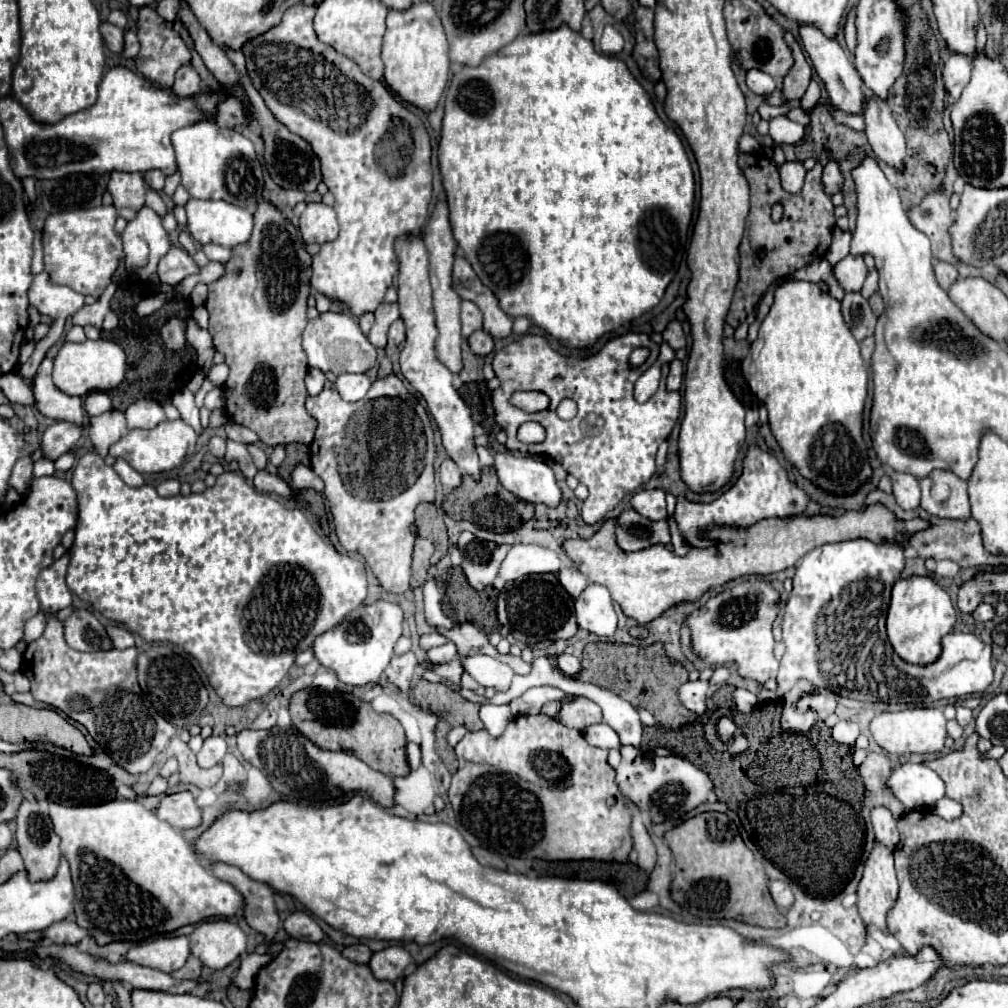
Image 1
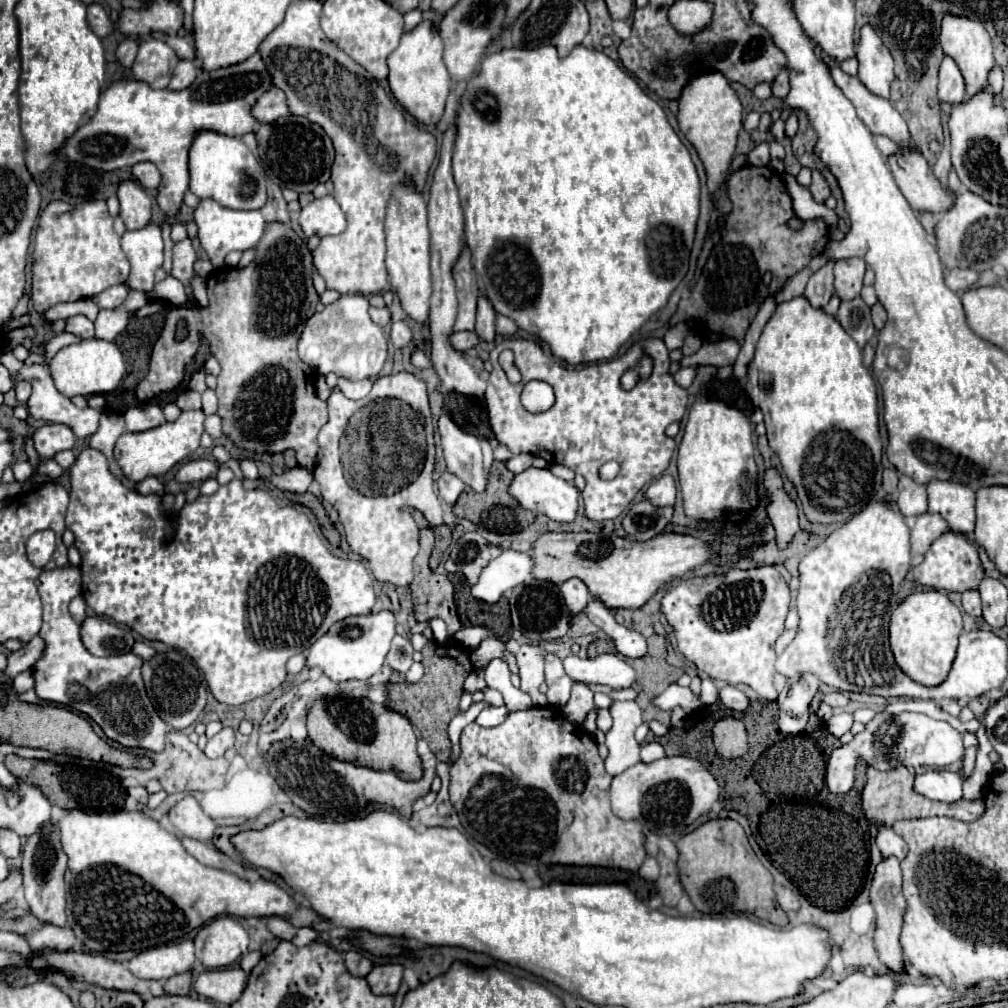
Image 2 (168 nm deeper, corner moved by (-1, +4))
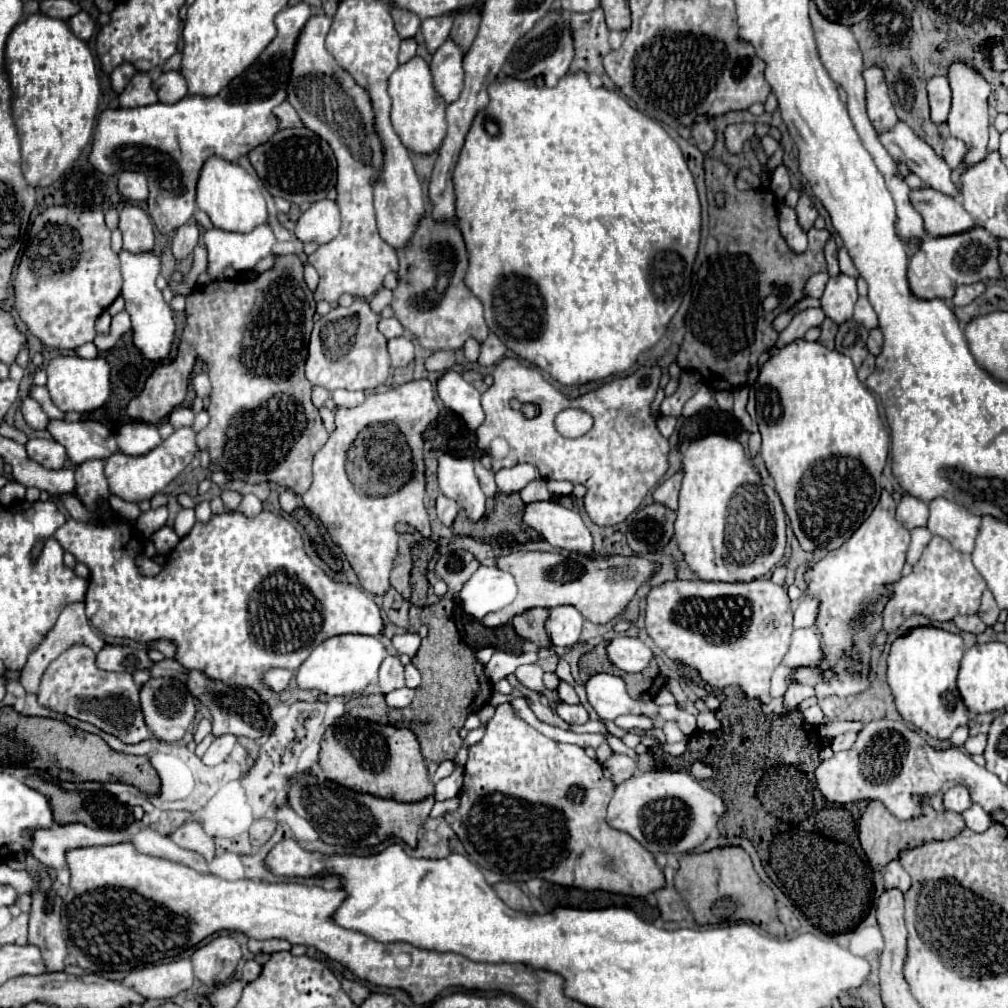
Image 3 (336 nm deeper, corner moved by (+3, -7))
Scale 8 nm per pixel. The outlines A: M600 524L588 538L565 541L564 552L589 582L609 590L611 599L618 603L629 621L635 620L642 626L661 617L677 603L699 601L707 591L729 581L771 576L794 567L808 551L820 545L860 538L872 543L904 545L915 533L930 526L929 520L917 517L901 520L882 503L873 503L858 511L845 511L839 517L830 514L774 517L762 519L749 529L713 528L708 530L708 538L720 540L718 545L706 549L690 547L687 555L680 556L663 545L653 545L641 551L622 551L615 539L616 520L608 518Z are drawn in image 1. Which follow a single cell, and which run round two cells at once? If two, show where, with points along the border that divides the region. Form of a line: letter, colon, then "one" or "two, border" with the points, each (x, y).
A: one

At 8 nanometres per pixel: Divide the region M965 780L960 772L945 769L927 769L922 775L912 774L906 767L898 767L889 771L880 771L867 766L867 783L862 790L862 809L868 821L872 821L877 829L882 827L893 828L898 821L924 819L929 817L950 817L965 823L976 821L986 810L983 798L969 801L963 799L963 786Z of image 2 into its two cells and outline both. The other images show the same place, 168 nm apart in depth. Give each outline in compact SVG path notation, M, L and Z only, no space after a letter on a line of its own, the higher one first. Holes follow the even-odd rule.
M867 766L867 783L862 790L862 809L868 821L872 821L877 829L882 827L893 828L898 821L924 819L929 817L950 817L965 823L976 821L986 810L983 798L969 801L960 799L955 803L934 801L917 793L914 787L915 773L912 774L906 767L898 767L889 771L880 771Z
M927 769L922 775L915 774L914 787L928 799L955 803L963 798L965 780L960 772L945 769Z

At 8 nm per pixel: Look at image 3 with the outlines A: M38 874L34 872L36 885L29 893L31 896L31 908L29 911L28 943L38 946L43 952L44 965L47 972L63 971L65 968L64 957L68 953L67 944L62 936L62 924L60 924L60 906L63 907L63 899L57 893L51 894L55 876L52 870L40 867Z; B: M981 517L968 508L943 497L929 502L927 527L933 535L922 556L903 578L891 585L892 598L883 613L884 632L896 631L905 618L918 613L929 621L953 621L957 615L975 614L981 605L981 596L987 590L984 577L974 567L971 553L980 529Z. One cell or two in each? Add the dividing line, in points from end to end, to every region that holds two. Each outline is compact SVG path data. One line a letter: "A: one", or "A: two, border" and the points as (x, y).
A: one
B: two, border (933, 536), (940, 535), (956, 549), (970, 553)

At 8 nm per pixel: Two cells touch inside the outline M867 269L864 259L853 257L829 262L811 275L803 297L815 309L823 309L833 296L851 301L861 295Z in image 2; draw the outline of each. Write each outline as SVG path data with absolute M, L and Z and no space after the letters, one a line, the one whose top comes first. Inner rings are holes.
M853 257L833 262L834 293L840 301L851 301L861 295L867 269L864 259Z
M833 262L826 263L819 271L811 275L806 284L803 297L815 309L827 306L834 293Z

